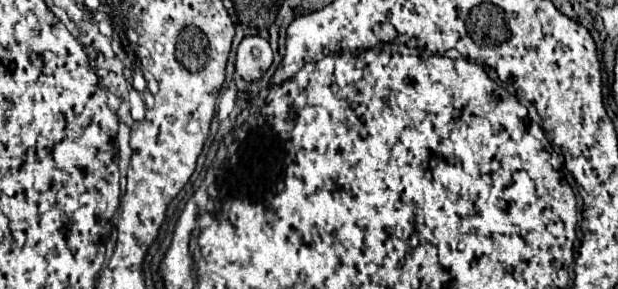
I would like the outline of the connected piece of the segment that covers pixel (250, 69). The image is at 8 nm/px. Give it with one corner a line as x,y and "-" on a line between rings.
245,37
237,49
237,59
235,59
235,71
241,79
253,83
267,73
267,69
273,63
273,51
269,43
261,37

